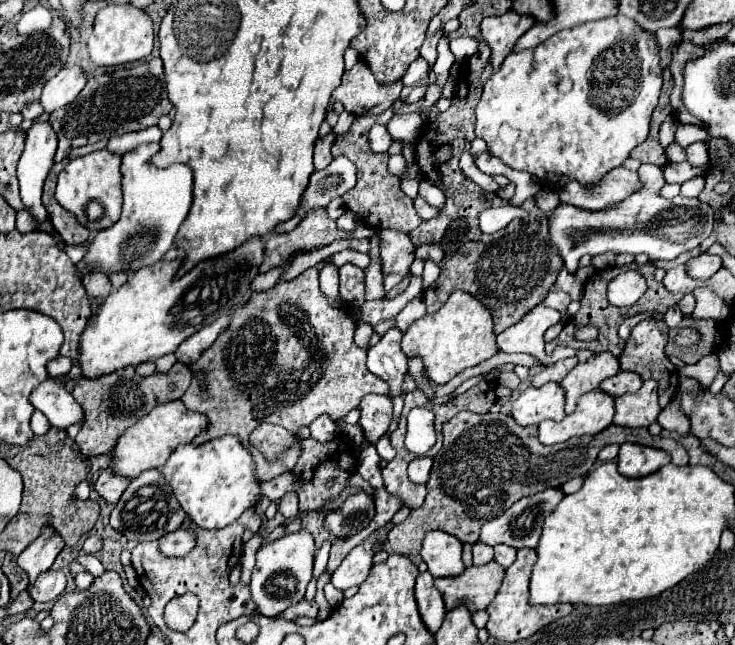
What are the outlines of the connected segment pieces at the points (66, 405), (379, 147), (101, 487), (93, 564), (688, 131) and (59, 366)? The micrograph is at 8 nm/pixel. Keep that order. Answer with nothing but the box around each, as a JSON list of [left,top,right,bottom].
[[32,381,84,429],[368,125,394,153],[94,467,132,503],[75,555,105,577],[676,123,710,147],[48,357,72,375]]

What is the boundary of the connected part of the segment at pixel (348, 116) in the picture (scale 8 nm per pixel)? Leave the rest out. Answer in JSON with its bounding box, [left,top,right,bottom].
[332,111,356,135]

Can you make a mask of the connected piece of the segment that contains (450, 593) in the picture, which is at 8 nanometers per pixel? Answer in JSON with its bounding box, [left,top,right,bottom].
[436,561,506,613]

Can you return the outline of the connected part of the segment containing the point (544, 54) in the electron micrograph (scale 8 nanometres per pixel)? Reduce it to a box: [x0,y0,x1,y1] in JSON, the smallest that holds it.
[476,15,662,187]

